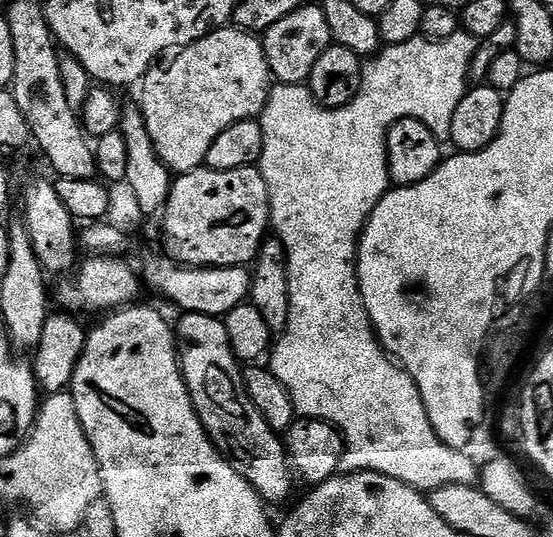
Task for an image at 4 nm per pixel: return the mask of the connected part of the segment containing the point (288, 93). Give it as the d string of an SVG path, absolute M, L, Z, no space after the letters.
M458 30L455 34L451 34L451 38L426 40L424 36L420 35L414 40L382 47L376 56L364 61L361 69L359 94L355 94L355 98L342 108L325 108L322 104L318 104L305 84L274 83L269 89L269 97L259 117L259 123L263 130L263 154L259 167L269 187L271 228L276 239L280 240L282 246L285 247L285 265L289 275L289 293L291 294L291 310L287 318L287 326L285 331L280 333L278 340L281 341L278 344L276 341L272 345L267 367L270 372L275 374L275 378L279 378L279 382L283 382L287 394L291 394L293 411L298 417L325 420L340 432L341 437L345 440L345 453L341 456L340 471L342 473L378 472L384 476L395 478L412 488L420 488L426 494L434 492L436 488L452 484L476 485L479 480L479 464L476 464L468 456L470 454L468 451L447 446L438 438L436 430L431 426L427 406L419 394L419 386L411 379L408 372L400 364L394 362L389 353L382 348L381 341L377 339L377 333L373 330L373 323L369 320L365 303L361 297L361 284L357 280L357 245L370 214L375 210L375 206L379 206L379 202L391 188L389 167L387 166L387 146L385 145L386 132L396 120L415 118L419 122L423 122L423 126L427 126L431 130L431 134L435 134L438 140L448 141L451 134L451 118L455 114L459 102L463 102L465 93L471 84L469 67L471 66L471 58L475 58L478 43L478 40L471 34L467 34L464 30Z

